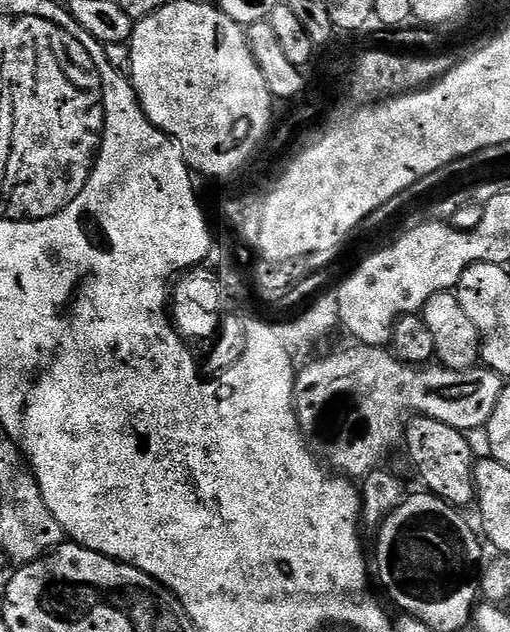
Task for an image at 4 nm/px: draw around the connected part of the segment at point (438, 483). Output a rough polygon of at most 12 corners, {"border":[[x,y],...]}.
{"border":[[426,415],[405,424],[424,490],[472,504],[475,454],[466,432]]}

